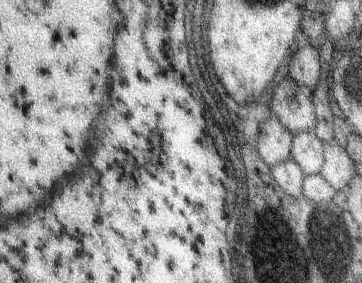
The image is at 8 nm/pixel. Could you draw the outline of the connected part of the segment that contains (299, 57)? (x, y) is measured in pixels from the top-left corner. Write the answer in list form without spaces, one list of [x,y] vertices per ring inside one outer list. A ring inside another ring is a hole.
[[[309,45],[303,48],[294,47],[289,54],[287,72],[297,86],[302,86],[307,92],[312,90],[317,84],[320,73],[317,50],[313,50]]]

